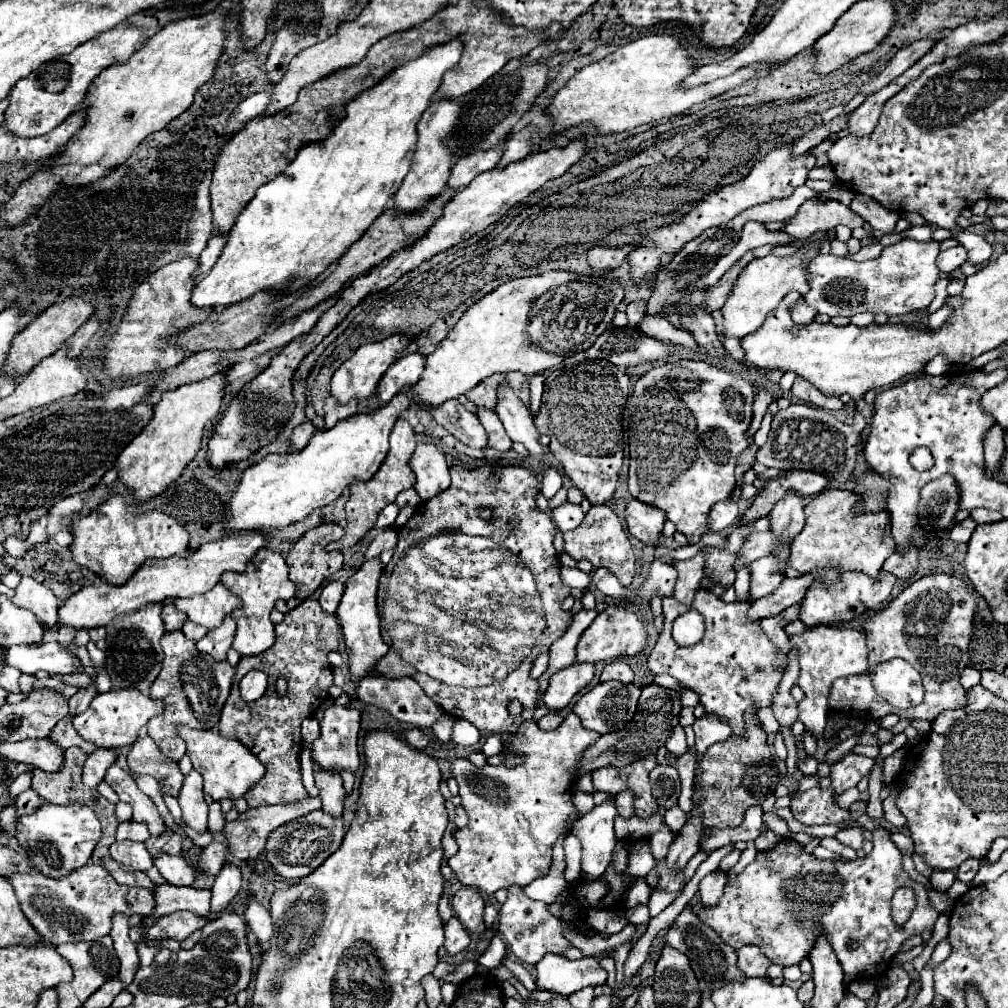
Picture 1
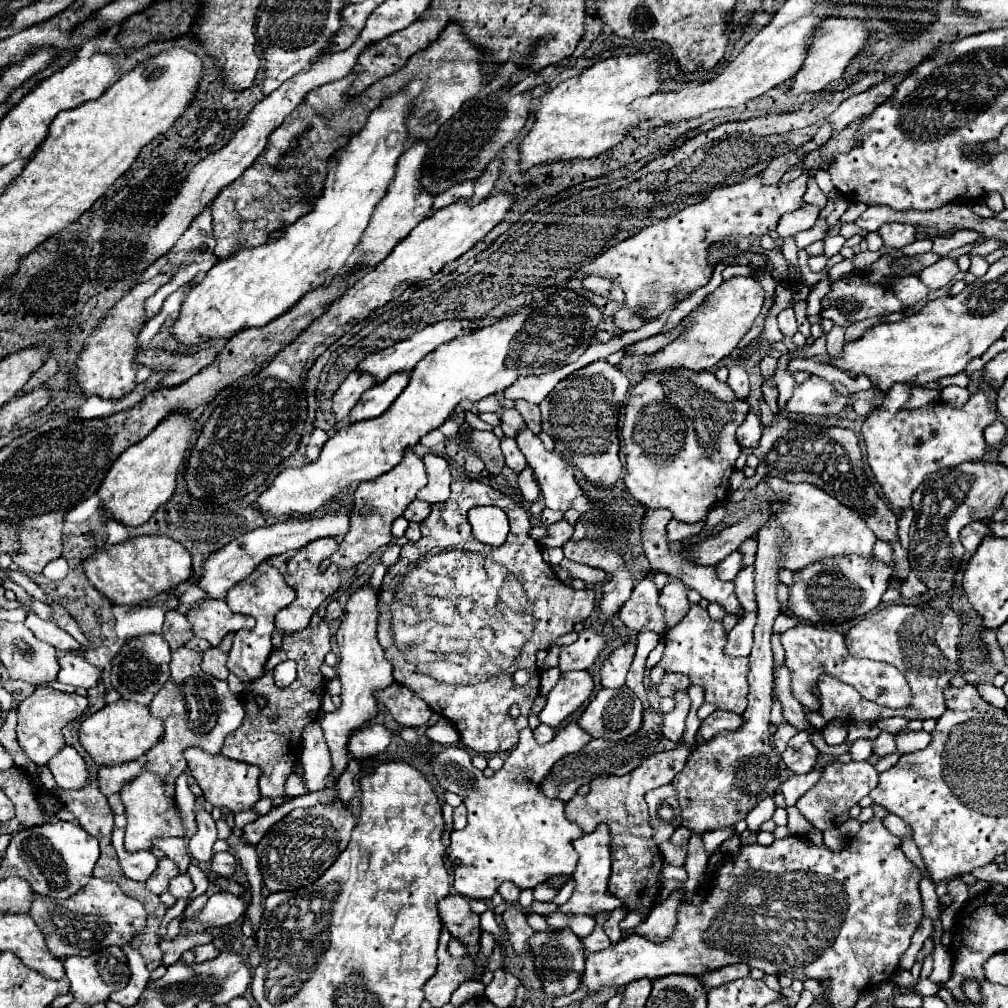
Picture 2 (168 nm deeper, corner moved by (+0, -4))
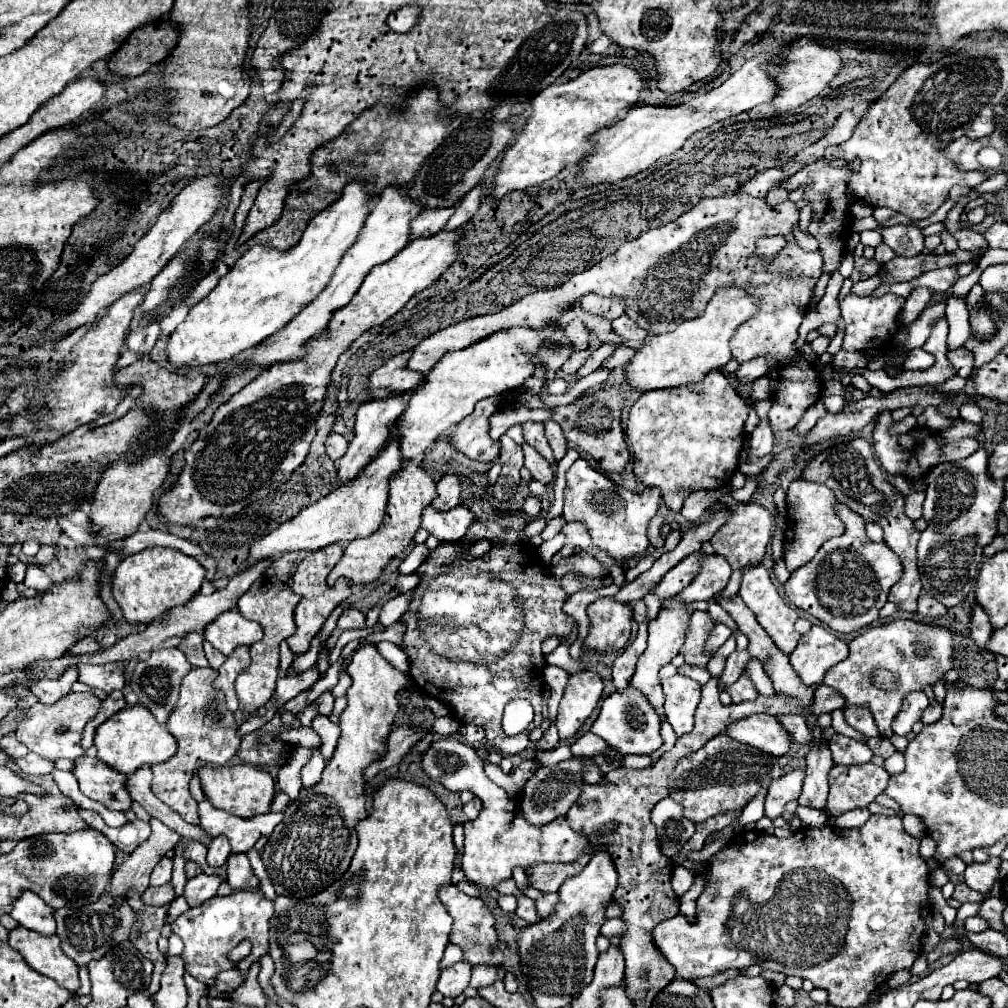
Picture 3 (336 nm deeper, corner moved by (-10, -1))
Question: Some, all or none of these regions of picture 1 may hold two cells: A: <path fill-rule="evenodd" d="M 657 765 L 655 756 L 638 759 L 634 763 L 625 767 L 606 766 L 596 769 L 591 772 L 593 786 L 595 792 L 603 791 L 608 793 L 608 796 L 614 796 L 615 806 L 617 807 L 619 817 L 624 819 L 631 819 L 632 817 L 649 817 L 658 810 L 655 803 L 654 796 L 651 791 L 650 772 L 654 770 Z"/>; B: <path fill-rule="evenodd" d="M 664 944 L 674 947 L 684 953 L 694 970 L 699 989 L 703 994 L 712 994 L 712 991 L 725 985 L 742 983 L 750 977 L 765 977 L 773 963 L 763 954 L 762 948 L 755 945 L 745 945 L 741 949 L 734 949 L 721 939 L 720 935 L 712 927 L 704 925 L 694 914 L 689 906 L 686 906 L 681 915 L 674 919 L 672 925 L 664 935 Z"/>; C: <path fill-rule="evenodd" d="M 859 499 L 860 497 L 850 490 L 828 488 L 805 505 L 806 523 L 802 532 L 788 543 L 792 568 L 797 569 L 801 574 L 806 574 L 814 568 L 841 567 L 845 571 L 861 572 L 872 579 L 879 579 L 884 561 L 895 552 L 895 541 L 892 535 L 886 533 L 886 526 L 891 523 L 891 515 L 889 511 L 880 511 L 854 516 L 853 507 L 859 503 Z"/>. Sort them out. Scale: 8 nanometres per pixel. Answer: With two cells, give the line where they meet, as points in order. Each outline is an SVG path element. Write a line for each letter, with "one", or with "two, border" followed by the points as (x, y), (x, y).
A: two, border (614, 796), (628, 788), (634, 794), (636, 815)
B: two, border (737, 950), (736, 963), (738, 969), (746, 978)
C: one

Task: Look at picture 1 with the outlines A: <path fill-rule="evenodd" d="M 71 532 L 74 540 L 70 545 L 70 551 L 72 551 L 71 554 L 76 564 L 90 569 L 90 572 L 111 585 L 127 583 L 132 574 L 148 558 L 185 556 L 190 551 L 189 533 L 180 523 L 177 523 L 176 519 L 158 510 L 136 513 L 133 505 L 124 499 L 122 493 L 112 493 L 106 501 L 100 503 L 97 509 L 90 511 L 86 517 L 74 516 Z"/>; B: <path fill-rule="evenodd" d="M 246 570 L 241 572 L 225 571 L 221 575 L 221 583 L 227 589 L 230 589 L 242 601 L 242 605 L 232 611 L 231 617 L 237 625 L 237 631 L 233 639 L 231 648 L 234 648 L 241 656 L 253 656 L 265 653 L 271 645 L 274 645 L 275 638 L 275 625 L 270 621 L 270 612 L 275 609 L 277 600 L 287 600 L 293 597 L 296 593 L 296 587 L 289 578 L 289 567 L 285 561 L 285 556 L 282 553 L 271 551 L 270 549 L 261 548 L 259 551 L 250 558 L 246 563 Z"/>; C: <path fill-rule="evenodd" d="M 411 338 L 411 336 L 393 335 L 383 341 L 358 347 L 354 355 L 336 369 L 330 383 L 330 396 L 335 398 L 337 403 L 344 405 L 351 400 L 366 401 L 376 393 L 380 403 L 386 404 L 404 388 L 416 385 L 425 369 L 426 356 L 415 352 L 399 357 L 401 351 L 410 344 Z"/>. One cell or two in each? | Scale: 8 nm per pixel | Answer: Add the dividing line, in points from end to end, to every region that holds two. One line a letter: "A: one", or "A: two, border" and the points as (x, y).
A: one
B: one
C: two, border (399, 357), (379, 379), (376, 392)

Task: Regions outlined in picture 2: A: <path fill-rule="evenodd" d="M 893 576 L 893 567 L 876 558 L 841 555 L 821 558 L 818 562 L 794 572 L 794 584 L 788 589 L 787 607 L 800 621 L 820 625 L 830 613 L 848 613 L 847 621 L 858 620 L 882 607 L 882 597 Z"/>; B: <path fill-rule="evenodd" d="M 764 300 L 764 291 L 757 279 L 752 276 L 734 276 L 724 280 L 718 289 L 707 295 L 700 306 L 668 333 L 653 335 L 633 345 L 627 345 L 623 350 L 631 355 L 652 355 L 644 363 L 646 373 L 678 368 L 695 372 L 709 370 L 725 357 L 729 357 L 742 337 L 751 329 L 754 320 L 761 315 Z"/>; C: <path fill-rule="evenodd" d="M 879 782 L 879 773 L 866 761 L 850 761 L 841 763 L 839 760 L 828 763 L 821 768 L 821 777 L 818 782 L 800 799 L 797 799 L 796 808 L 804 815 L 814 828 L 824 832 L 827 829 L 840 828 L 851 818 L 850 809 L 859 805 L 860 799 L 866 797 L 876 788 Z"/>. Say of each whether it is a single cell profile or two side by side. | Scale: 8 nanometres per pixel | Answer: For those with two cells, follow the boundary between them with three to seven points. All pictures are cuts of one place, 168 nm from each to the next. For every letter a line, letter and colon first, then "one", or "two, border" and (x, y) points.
A: one
B: two, border (681, 324), (681, 331), (672, 340), (651, 354)
C: one

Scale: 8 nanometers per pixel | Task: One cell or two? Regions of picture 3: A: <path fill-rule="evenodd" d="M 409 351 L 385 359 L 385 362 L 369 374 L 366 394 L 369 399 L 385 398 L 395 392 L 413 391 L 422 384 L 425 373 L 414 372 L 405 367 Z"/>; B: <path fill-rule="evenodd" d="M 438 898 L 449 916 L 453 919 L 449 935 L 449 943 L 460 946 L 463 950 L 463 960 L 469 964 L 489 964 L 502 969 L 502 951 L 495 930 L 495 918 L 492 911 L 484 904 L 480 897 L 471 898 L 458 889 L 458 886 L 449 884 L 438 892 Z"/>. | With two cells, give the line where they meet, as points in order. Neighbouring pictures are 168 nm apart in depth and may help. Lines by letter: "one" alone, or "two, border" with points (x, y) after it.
A: one
B: one

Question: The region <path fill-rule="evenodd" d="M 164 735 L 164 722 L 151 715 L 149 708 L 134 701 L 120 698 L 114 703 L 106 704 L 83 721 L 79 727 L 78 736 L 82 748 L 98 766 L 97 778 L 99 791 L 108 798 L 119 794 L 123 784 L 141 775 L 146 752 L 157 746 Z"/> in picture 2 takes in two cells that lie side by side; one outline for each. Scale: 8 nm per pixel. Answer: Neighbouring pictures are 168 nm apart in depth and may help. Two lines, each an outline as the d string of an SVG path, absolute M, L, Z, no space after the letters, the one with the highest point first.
M122 698L106 704L103 709L85 719L78 731L82 748L98 768L142 761L146 752L161 742L163 735L164 722L153 717L149 708Z
M129 761L112 767L100 767L97 771L99 791L108 798L110 795L119 794L123 784L141 775L144 763L142 761Z

